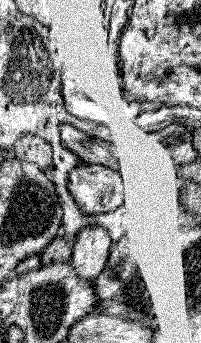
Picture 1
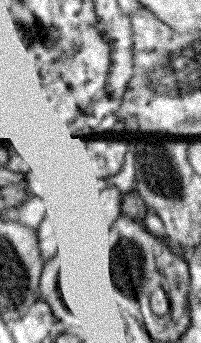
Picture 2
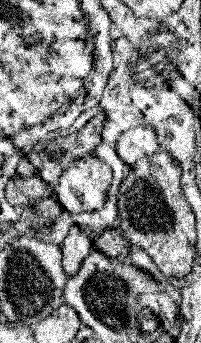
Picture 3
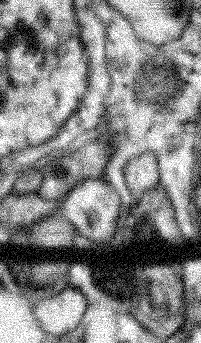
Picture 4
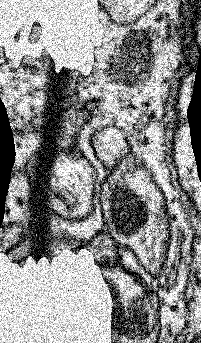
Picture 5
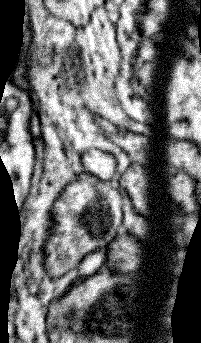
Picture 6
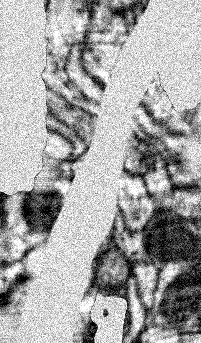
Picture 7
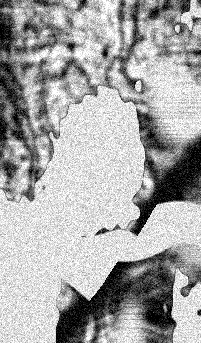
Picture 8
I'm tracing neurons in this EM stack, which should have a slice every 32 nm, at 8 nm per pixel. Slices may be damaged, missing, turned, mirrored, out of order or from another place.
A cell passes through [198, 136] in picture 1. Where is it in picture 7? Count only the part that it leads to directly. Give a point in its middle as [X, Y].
[179, 175]

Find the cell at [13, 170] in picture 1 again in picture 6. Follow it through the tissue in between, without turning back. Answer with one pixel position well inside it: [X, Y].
[91, 213]

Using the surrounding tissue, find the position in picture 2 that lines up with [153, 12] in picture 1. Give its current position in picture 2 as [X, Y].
[74, 26]

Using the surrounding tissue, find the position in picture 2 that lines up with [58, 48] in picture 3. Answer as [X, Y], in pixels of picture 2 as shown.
[80, 57]

